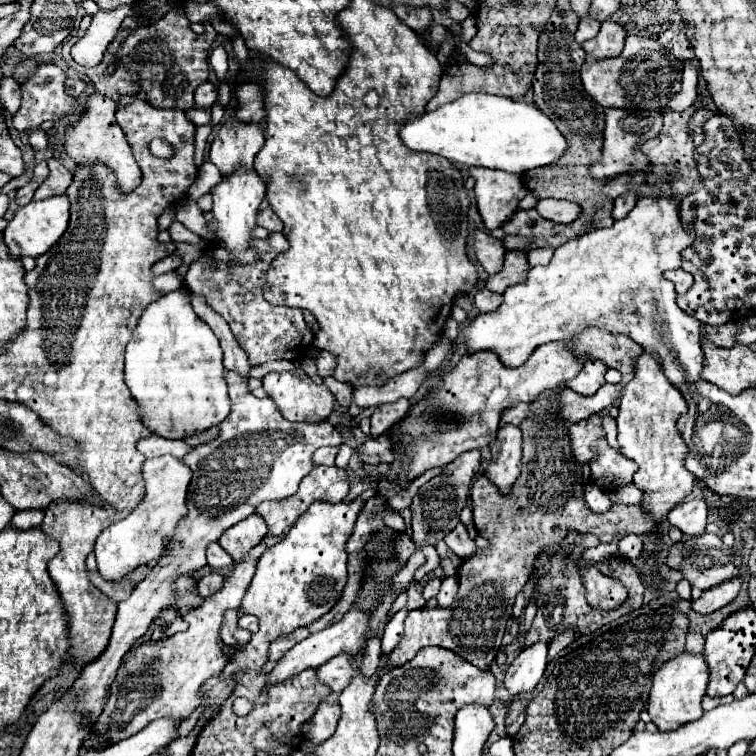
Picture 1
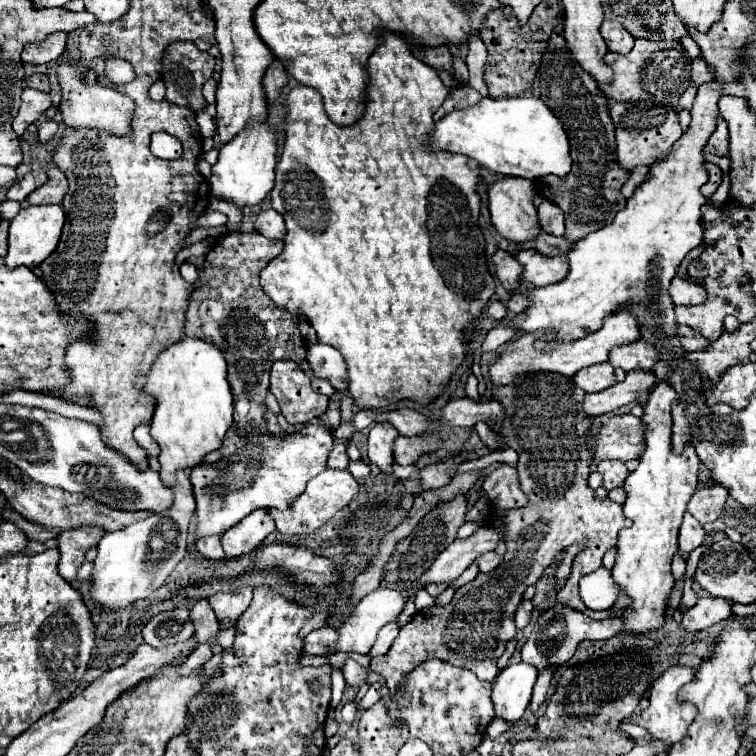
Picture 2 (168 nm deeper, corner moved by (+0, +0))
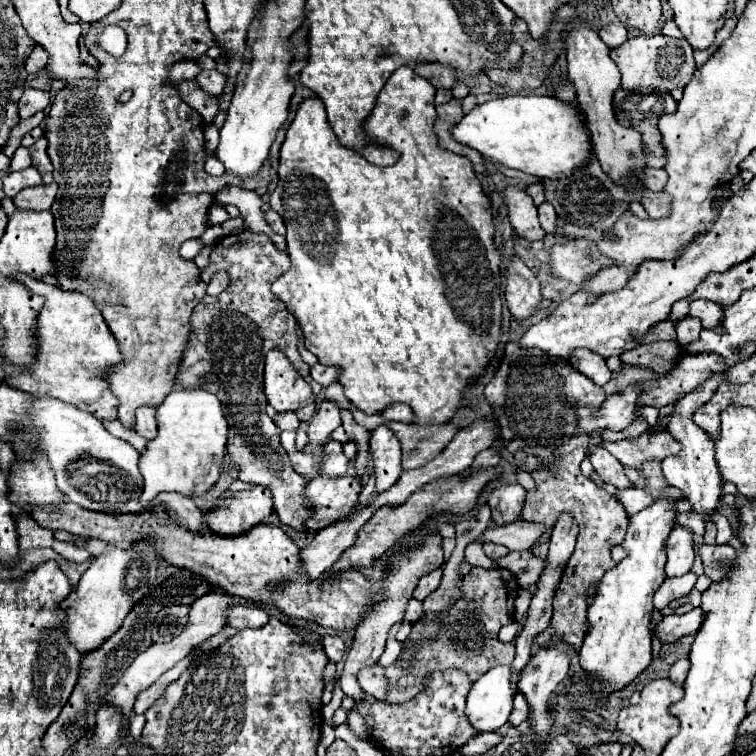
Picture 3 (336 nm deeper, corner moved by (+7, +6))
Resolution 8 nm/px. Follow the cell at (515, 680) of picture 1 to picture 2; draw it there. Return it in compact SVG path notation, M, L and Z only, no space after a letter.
M509 664L493 680L491 700L495 716L507 722L517 722L529 706L531 692L537 680L537 670L531 664Z

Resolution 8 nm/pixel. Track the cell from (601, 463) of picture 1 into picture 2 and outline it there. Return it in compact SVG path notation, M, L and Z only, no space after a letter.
M605 460L597 466L597 470L603 474L603 488L613 490L617 486L623 486L627 478L627 468L619 460Z

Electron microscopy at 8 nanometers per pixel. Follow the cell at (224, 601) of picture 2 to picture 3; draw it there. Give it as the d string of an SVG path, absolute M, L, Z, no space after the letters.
M232 604L226 608L228 626L240 630L240 628L260 628L268 622L268 612L254 606L254 604Z

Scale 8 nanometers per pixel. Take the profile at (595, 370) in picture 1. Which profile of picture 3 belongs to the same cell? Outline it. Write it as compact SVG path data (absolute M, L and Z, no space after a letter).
M580 350L576 352L576 356L572 356L570 364L584 376L588 376L596 386L604 386L608 384L608 380L612 378L612 372L606 366L606 360L602 356L596 356L594 352L588 350Z

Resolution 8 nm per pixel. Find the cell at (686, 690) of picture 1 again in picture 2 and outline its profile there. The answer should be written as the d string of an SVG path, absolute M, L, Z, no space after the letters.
M671 666L669 670L665 670L655 680L655 684L651 688L649 706L641 712L641 716L637 720L637 724L643 726L653 740L661 740L661 742L667 742L669 746L673 746L673 744L677 744L677 742L681 742L685 738L687 728L689 728L689 724L693 722L693 718L697 714L697 708L691 706L691 704L681 704L677 700L677 692L679 692L679 688L683 684L691 682L693 678L695 678L695 670L693 668L687 668L687 666Z

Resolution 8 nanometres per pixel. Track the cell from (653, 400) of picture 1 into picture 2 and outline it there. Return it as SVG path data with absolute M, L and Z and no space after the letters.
M659 382L651 394L649 402L643 406L647 424L645 432L645 452L639 460L639 468L629 474L623 488L627 500L623 504L625 516L633 522L629 530L619 532L615 566L611 570L615 584L631 600L621 612L625 634L649 634L663 628L665 622L665 602L675 584L671 576L671 560L677 554L677 536L687 502L699 486L697 472L701 460L695 448L687 448L683 454L673 454L671 450L671 406L677 402L677 394L671 386Z

